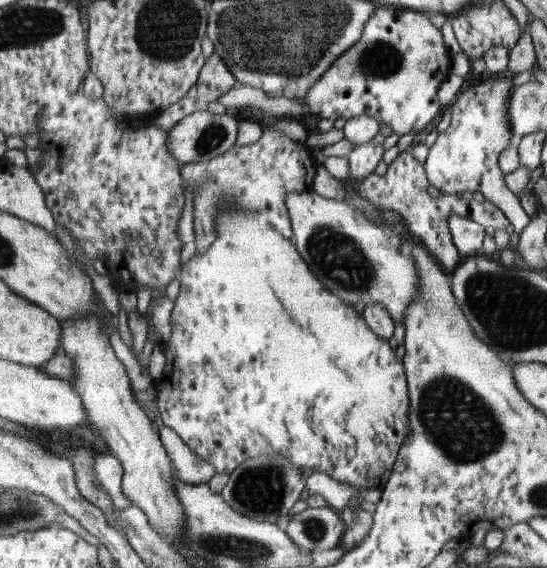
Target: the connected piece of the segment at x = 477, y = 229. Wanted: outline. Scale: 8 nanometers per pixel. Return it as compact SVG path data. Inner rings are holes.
M453 214L449 218L453 237L457 244L460 256L463 259L471 257L474 254L479 254L482 250L482 240L484 240L484 225L478 224L475 220L470 220L467 217Z

